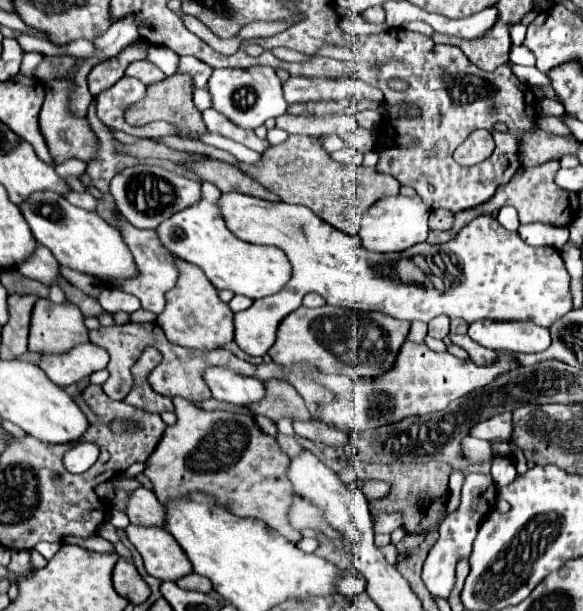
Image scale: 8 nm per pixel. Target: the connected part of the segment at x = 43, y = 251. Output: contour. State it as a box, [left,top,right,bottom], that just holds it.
[19,246,63,286]

